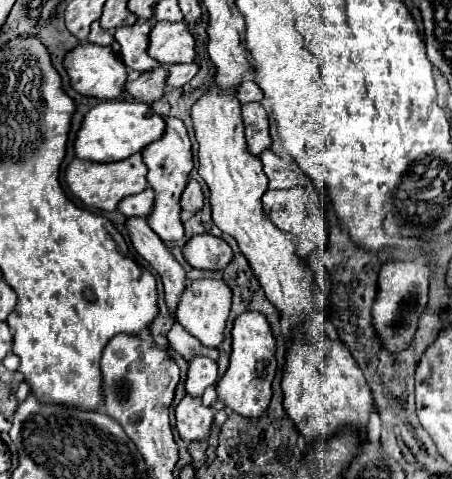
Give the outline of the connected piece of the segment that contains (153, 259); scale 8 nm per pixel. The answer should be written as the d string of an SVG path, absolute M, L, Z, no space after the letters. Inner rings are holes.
M131 216L131 218L127 218L125 228L129 232L135 252L141 258L145 258L159 272L159 276L163 280L163 288L165 288L167 308L171 312L175 312L181 288L185 288L185 270L173 258L173 254L167 252L165 244L161 244L159 236L147 226L147 218Z

